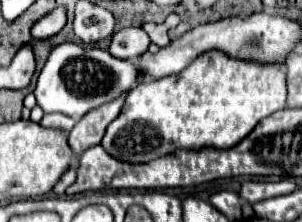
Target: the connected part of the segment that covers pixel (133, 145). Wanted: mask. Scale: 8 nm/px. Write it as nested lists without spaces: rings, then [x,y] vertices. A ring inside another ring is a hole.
[[[207,50],[201,52],[191,64],[181,70],[179,74],[165,76],[159,80],[145,80],[139,86],[135,86],[121,110],[121,114],[109,124],[101,146],[117,160],[123,162],[151,162],[159,156],[171,154],[177,148],[201,148],[201,146],[217,146],[217,148],[229,148],[241,142],[259,120],[265,116],[285,108],[285,72],[281,64],[265,64],[257,60],[241,60],[235,56],[229,56],[219,50]]]

